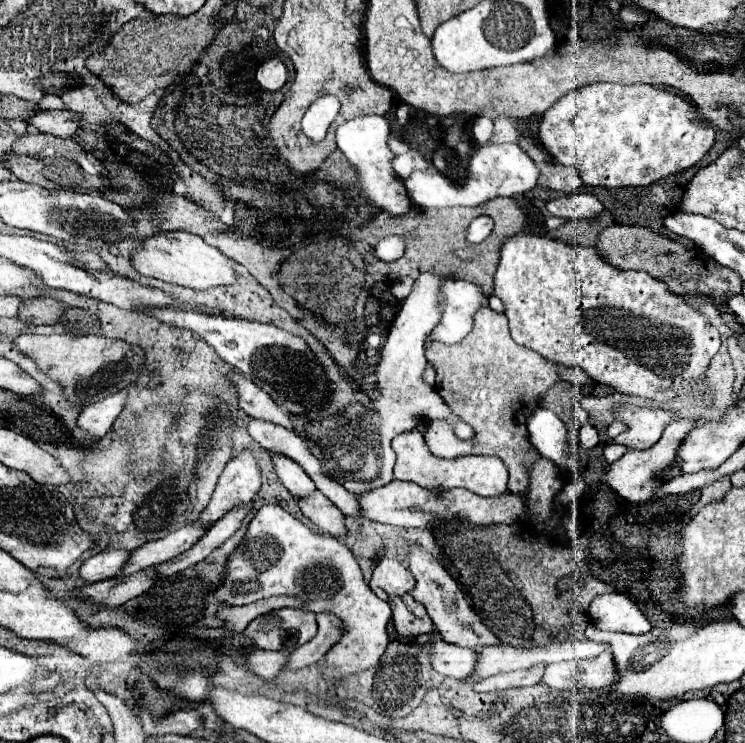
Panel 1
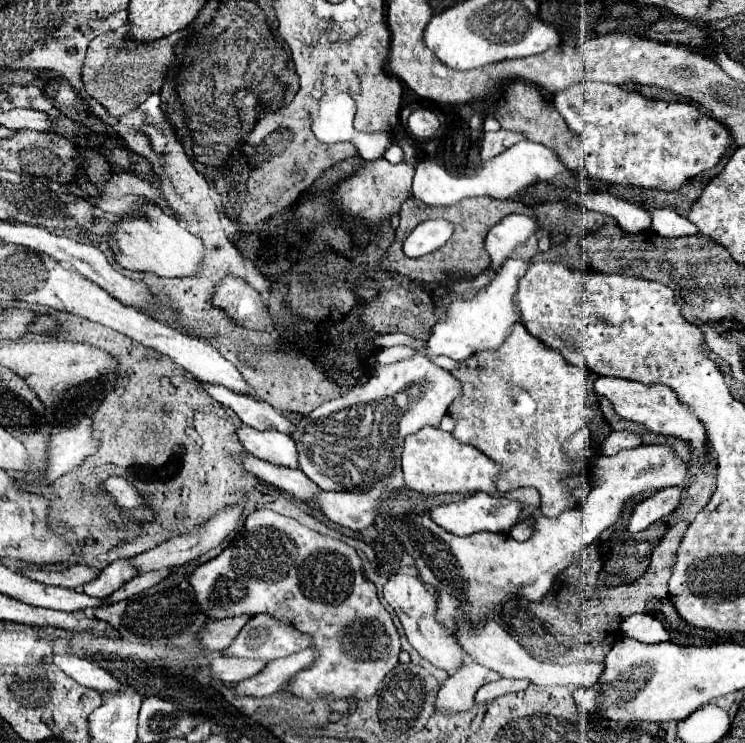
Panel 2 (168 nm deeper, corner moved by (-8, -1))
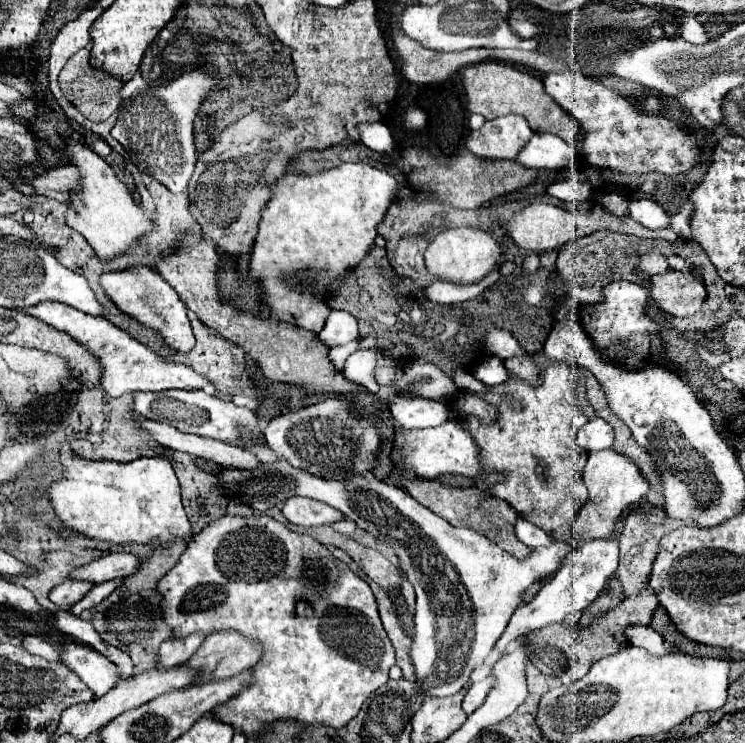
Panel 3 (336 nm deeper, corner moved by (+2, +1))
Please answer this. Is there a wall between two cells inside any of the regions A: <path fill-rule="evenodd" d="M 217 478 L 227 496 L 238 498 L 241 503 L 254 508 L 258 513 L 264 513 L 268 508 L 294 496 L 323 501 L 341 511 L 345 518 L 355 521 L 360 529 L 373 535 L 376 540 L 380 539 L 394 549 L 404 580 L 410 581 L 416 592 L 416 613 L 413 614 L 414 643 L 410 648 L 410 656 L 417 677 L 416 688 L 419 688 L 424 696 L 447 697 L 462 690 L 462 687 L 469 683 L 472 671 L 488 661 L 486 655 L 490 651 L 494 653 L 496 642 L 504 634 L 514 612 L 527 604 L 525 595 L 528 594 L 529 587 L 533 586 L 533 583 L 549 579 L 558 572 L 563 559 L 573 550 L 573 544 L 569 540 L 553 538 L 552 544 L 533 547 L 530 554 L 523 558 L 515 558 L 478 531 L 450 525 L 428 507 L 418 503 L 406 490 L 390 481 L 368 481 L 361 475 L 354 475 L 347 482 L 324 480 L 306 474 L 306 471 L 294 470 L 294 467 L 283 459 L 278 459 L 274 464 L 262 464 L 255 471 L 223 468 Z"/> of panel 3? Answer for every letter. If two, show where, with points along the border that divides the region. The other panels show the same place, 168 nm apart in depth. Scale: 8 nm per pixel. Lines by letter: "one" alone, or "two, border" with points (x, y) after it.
A: one

